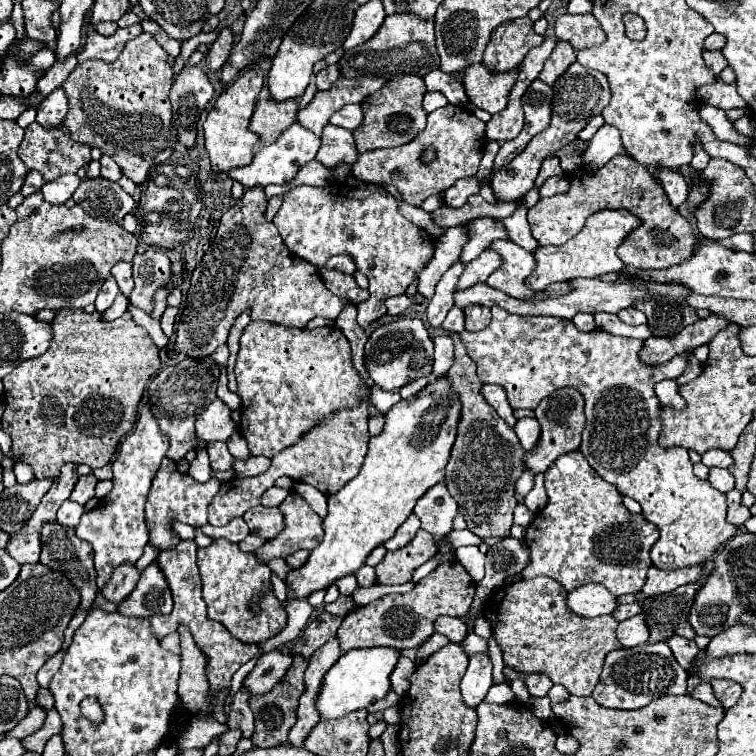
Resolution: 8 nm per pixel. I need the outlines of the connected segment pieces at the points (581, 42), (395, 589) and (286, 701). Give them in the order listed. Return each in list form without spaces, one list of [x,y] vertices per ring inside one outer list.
[[[562,15],[556,21],[558,41],[568,41],[574,49],[600,45],[606,37],[594,15]]]
[[[402,583],[398,585],[380,585],[375,584],[369,588],[358,587],[352,594],[353,601],[356,605],[365,606],[372,601],[381,598],[387,594],[408,593],[414,589],[416,583]]]
[[[294,655],[294,665],[286,673],[286,677],[282,679],[280,685],[276,685],[272,691],[268,691],[264,695],[252,695],[250,697],[250,707],[252,707],[254,719],[256,719],[256,731],[252,735],[252,741],[256,747],[276,747],[276,745],[284,745],[288,741],[288,731],[296,723],[298,699],[304,693],[302,675],[306,671],[306,665],[308,665],[308,661],[304,657]]]

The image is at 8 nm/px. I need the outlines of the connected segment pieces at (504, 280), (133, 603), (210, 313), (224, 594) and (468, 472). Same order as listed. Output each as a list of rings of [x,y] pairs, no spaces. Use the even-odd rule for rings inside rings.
[[[494,241],[490,249],[496,249],[504,259],[504,265],[498,271],[494,271],[486,281],[490,287],[504,291],[506,295],[516,299],[544,299],[544,297],[566,295],[572,291],[570,281],[554,283],[552,289],[542,289],[542,291],[528,289],[524,281],[536,269],[534,253],[522,247],[516,247],[512,241]]]
[[[156,561],[142,571],[136,589],[118,605],[118,613],[126,617],[152,617],[172,613],[172,595]]]
[[[256,187],[256,189],[246,189],[244,197],[238,199],[238,203],[230,211],[224,213],[214,243],[210,245],[204,259],[198,263],[198,267],[192,273],[190,291],[186,297],[184,311],[180,313],[178,331],[176,331],[178,353],[184,353],[194,359],[212,355],[218,345],[226,343],[234,319],[240,317],[244,311],[250,311],[252,321],[268,321],[268,323],[280,323],[286,327],[304,329],[306,323],[314,317],[326,317],[334,321],[340,315],[340,309],[348,305],[346,299],[336,297],[324,287],[324,283],[320,281],[320,273],[314,265],[296,257],[284,245],[274,223],[266,221],[266,205],[268,205],[268,197],[264,195],[264,187]]]
[[[214,539],[212,545],[208,545],[204,549],[198,549],[198,567],[200,567],[200,577],[202,577],[202,595],[204,595],[204,601],[208,605],[208,617],[226,625],[226,629],[236,639],[240,639],[242,643],[264,643],[266,639],[278,635],[284,629],[286,611],[280,607],[274,593],[270,591],[270,569],[268,569],[268,565],[258,563],[254,553],[242,553],[238,549],[238,545],[228,541],[228,539]],[[254,595],[262,597],[262,601],[260,601],[262,611],[258,615],[254,615],[250,611],[250,601],[252,601]]]
[[[448,333],[454,341],[454,365],[448,371],[452,391],[460,395],[462,419],[458,423],[458,437],[446,465],[446,487],[458,503],[458,513],[466,519],[468,529],[486,537],[508,537],[512,527],[512,511],[516,507],[514,483],[524,471],[524,449],[510,425],[486,403],[482,397],[482,383],[476,375],[476,363],[468,357],[458,333]]]

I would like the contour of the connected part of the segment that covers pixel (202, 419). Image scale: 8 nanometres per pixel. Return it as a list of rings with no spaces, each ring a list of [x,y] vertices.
[[[216,399],[208,405],[208,409],[196,419],[196,433],[206,443],[210,441],[228,441],[228,437],[236,431],[236,423],[230,417],[230,407]]]

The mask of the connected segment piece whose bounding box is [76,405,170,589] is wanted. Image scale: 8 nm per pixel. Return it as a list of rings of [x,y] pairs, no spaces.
[[[144,405],[132,433],[122,441],[122,445],[114,457],[112,491],[104,499],[100,499],[98,507],[84,513],[80,519],[80,525],[76,527],[76,535],[80,539],[88,541],[94,549],[94,567],[98,571],[100,589],[108,583],[114,567],[118,567],[124,561],[136,563],[144,551],[144,545],[148,543],[148,529],[146,529],[146,521],[144,521],[144,503],[146,503],[146,495],[150,491],[150,483],[160,467],[160,461],[166,457],[168,447],[170,447],[170,441],[160,431],[158,421],[150,411],[150,405]]]

